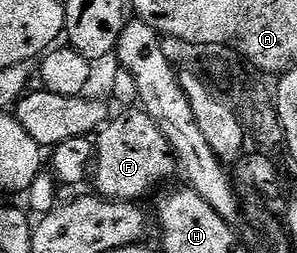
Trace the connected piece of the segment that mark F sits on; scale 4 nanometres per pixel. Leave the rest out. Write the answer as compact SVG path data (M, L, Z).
M136 111L125 112L125 117L113 116L94 137L95 192L108 201L139 202L139 197L170 180L172 169L174 173L174 154L163 131L147 113L132 112Z

